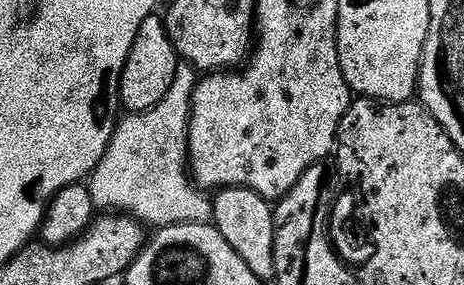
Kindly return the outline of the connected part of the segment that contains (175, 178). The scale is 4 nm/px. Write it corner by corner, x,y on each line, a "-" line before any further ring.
177,64
174,83
170,83
170,91
166,91
162,103
150,107
150,111
128,113
119,118
114,135
110,139
110,147
106,147
106,155
102,155
98,167
86,181
97,210
134,217
148,227
182,223
207,225
211,222
212,197
201,192
193,181
188,163
188,128
197,80
197,70
191,65

